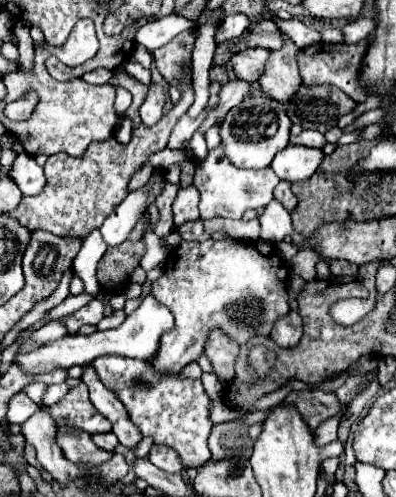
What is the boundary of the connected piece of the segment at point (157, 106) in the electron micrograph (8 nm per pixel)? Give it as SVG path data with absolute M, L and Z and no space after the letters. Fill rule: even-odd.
M150 85L148 97L140 107L140 117L146 127L154 127L162 119L162 107L164 107L164 91L158 85Z

